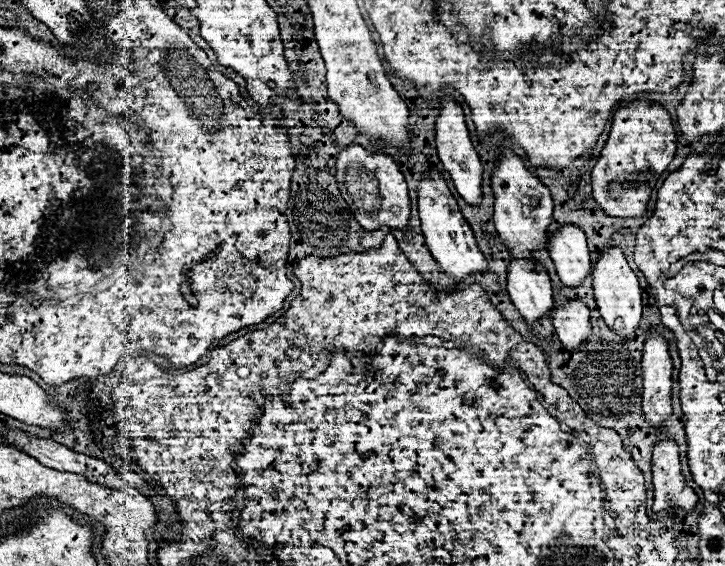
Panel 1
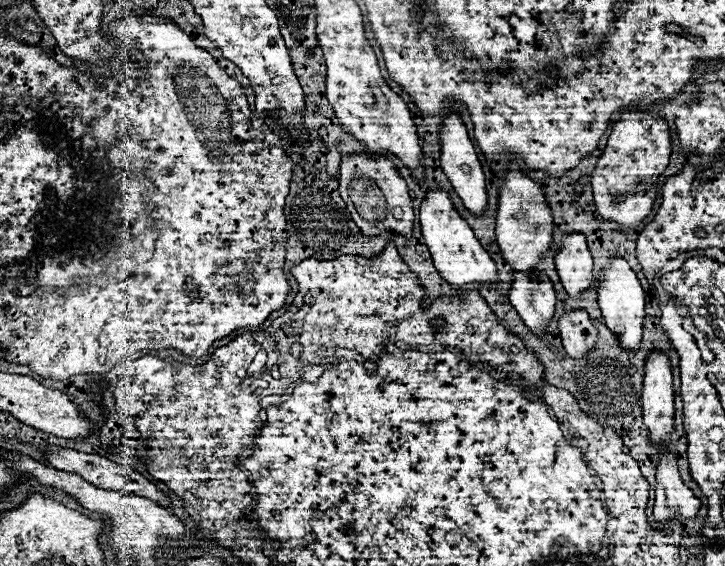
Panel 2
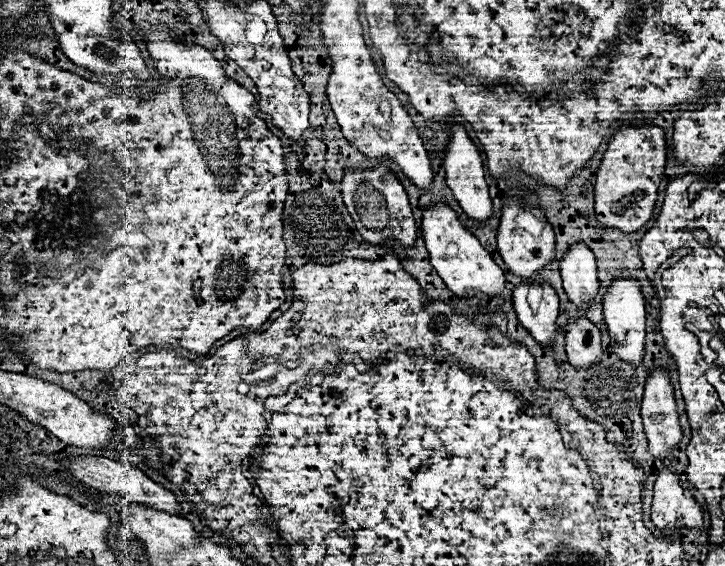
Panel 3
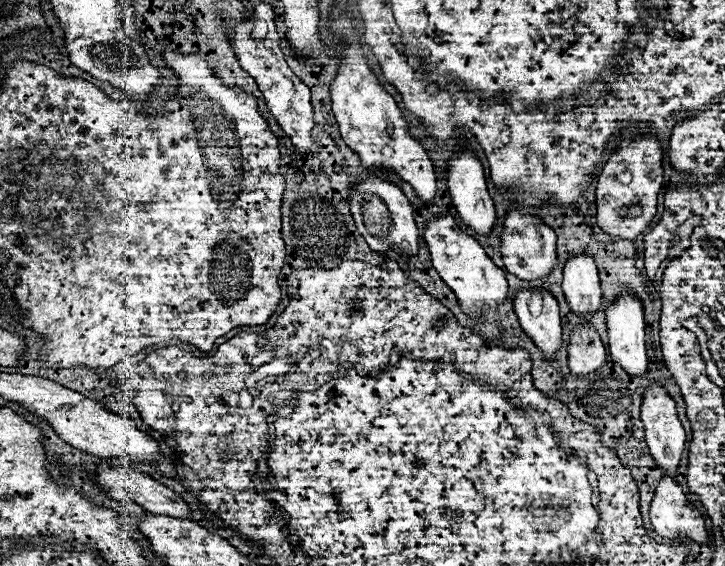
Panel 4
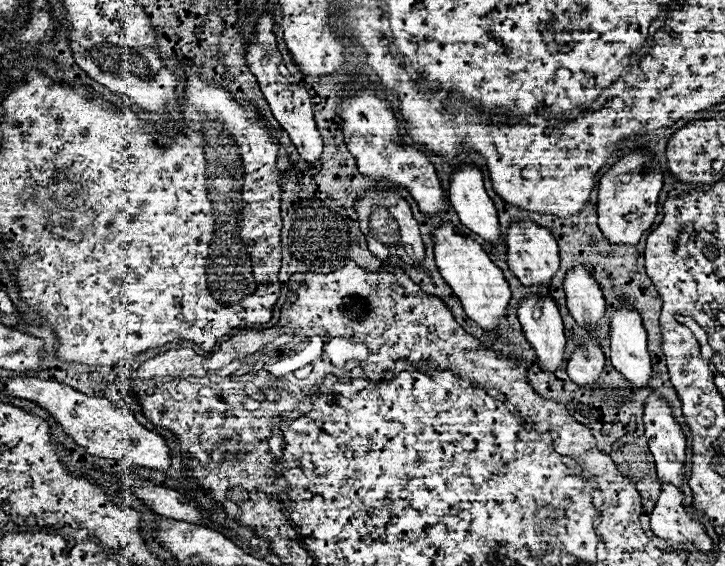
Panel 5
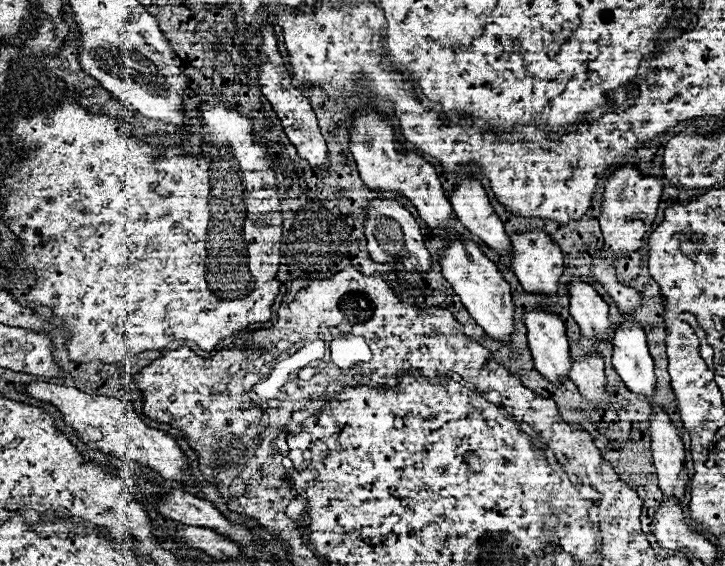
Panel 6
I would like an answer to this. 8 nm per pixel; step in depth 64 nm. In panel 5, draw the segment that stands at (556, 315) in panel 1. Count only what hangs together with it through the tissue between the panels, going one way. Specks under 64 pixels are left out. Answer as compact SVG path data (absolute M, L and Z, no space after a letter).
M588 338L588 342L584 346L578 346L574 350L574 354L568 360L568 376L572 382L580 384L582 388L592 386L594 382L598 382L602 370L604 370L604 354L598 346L598 342L594 338Z

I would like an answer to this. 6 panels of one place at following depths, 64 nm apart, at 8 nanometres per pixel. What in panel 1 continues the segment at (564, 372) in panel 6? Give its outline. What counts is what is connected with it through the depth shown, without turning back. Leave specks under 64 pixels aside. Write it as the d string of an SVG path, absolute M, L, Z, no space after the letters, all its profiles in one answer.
M510 262L508 294L528 324L534 324L542 316L548 316L554 306L548 272L538 262Z

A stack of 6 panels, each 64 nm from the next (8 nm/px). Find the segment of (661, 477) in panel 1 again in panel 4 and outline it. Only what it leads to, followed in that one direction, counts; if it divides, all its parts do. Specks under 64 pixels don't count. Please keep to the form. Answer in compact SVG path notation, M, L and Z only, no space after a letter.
M664 476L656 488L650 508L650 522L656 534L668 540L692 540L708 544L708 532L702 514L688 502L682 488Z

